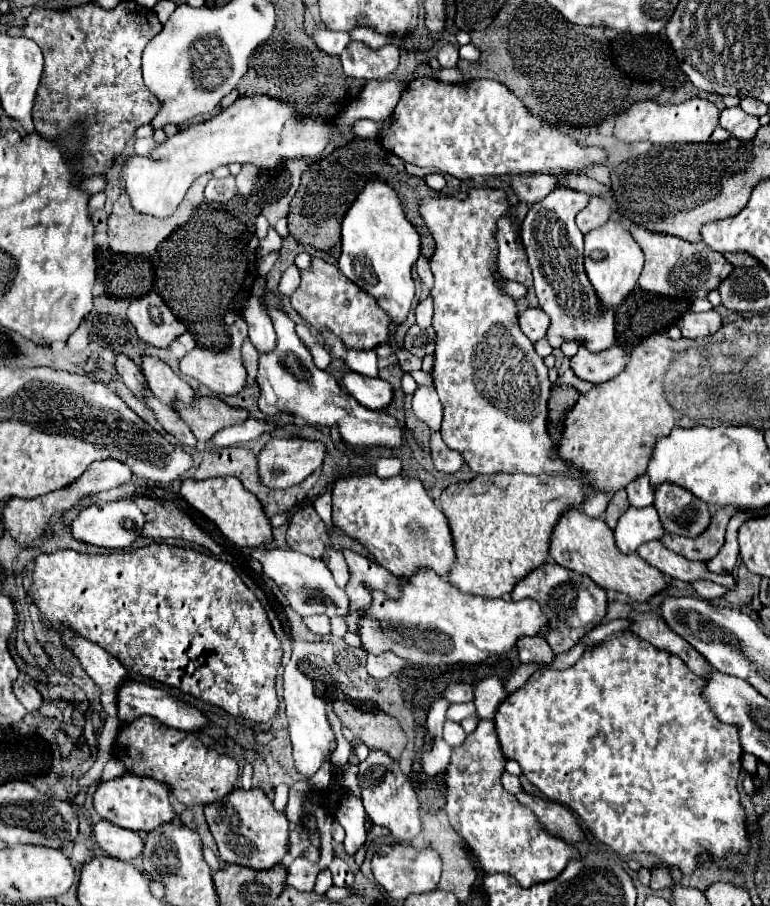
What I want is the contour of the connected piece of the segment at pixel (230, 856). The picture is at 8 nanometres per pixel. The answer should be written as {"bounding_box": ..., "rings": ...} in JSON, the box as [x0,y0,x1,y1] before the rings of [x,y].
{"bounding_box":[206,789,290,869],"rings":[[[234,789],[232,795],[206,805],[206,821],[218,845],[218,853],[226,863],[244,865],[250,869],[272,869],[280,865],[288,853],[290,821],[284,813],[276,811],[272,799],[260,789]]]}

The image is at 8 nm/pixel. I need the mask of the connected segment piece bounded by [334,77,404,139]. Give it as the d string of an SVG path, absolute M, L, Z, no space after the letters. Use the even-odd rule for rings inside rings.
M390 77L384 81L366 81L360 97L334 119L338 135L342 139L350 139L350 127L360 117L371 115L376 122L389 118L396 107L398 97L402 95L402 89L404 79L400 77Z

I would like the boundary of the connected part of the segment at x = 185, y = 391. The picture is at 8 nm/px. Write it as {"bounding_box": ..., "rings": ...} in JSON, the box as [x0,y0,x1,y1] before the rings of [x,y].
{"bounding_box":[140,355,196,407],"rings":[[[146,355],[146,357],[142,357],[140,367],[142,367],[146,383],[152,389],[154,397],[160,399],[162,403],[172,407],[174,401],[180,401],[186,405],[190,405],[194,401],[194,397],[196,397],[194,389],[186,381],[182,381],[164,361]]]}

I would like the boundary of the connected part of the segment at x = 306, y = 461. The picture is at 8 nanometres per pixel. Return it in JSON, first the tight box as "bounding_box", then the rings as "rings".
{"bounding_box":[258,437,326,489],"rings":[[[290,437],[290,439],[270,439],[264,449],[258,453],[258,477],[260,483],[270,489],[288,489],[292,485],[302,483],[314,469],[318,469],[324,461],[326,447],[318,441]]]}

